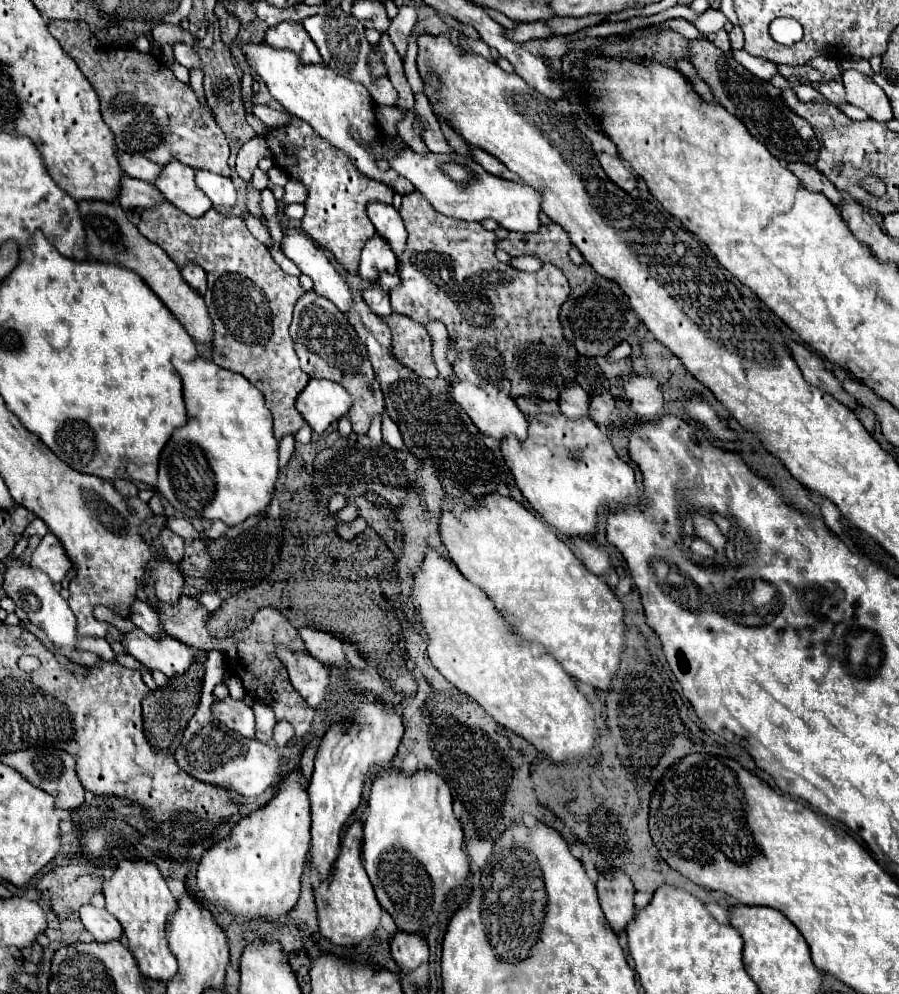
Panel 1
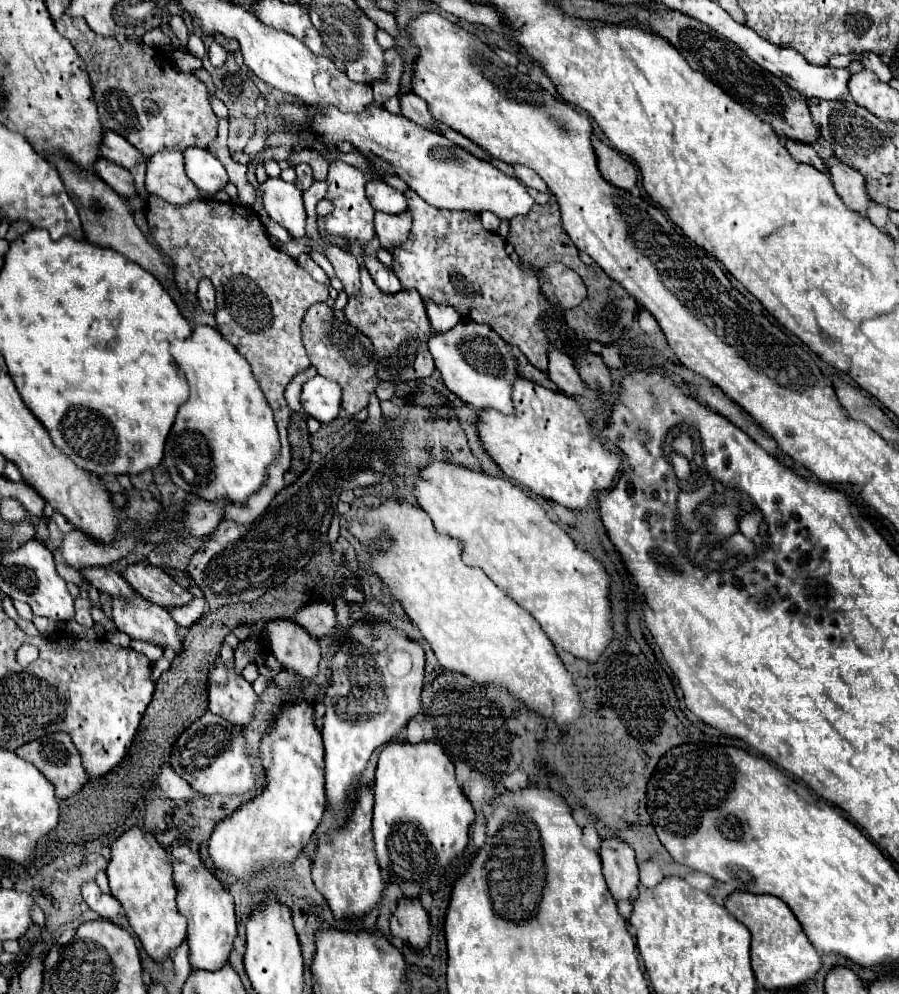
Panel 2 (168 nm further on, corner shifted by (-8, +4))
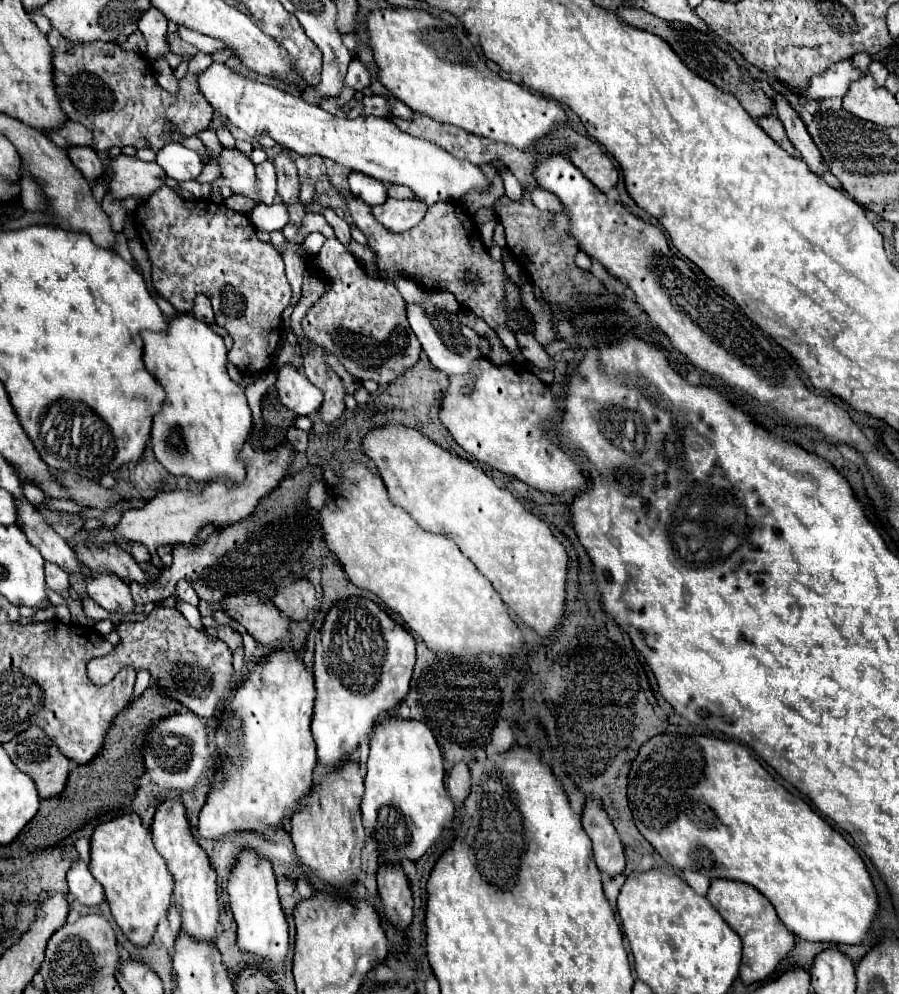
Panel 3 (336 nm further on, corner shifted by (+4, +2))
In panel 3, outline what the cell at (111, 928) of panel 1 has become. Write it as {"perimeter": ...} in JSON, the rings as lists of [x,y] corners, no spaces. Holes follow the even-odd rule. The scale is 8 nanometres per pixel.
{"perimeter":[[[78,858],[68,870],[68,888],[70,894],[84,906],[98,906],[104,900],[102,884],[90,874],[82,858]]]}

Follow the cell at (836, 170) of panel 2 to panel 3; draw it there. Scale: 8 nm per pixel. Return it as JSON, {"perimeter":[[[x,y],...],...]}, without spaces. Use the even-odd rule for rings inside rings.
{"perimeter":[[[778,92],[772,94],[772,102],[776,104],[776,114],[778,114],[780,122],[782,122],[784,128],[786,128],[786,134],[788,134],[790,142],[792,142],[794,148],[798,150],[798,156],[808,164],[808,168],[810,168],[812,172],[816,172],[818,176],[822,176],[822,174],[820,174],[820,170],[822,170],[822,156],[820,156],[820,152],[818,152],[818,148],[816,148],[812,136],[808,134],[808,130],[806,130],[802,118],[798,116],[798,112],[796,112],[796,110],[790,106],[790,102],[788,102],[782,94],[778,94]]]}

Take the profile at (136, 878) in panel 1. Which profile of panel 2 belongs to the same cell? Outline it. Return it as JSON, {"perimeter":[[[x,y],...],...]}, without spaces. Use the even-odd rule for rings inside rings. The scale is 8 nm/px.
{"perimeter":[[[134,826],[112,844],[112,860],[106,874],[112,896],[126,910],[126,918],[148,956],[154,962],[168,958],[186,940],[186,922],[176,910],[176,888],[166,850],[152,834]]]}

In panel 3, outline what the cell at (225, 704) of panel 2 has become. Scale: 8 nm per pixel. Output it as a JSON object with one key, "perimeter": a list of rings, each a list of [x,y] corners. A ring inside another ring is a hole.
{"perimeter":[[[156,602],[154,612],[146,620],[122,622],[116,630],[122,638],[120,644],[108,656],[88,662],[88,676],[94,684],[108,684],[122,666],[130,666],[136,672],[148,670],[166,696],[178,700],[200,718],[214,716],[220,702],[232,694],[234,668],[230,648],[206,630],[192,628],[176,608]]]}

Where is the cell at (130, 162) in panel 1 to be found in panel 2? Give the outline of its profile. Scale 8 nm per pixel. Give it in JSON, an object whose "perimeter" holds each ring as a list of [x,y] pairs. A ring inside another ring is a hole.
{"perimeter":[[[106,130],[104,140],[102,140],[102,156],[126,170],[132,170],[138,166],[142,160],[146,160],[140,150],[136,150],[130,142],[126,142],[120,134]]]}

